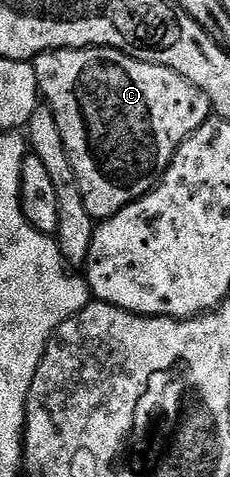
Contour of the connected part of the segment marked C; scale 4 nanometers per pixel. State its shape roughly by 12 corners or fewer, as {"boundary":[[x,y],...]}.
{"boundary":[[115,48],[35,56],[84,210],[148,195],[212,116]]}

